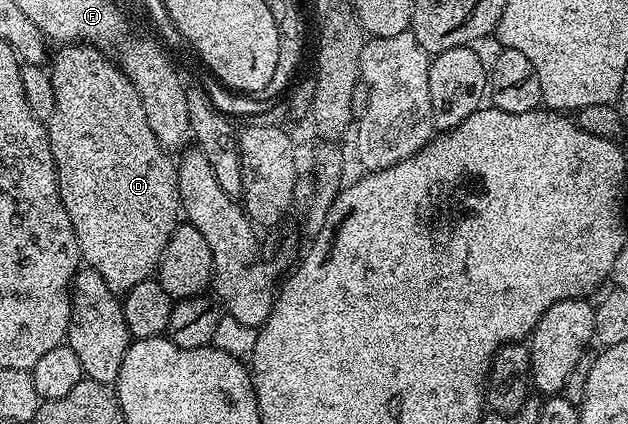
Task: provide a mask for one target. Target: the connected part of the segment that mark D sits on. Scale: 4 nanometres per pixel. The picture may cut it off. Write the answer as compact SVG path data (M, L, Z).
M63 45L58 48L55 60L49 63L51 80L53 81L53 97L57 97L57 105L53 105L53 117L46 120L47 136L51 142L51 152L55 162L55 171L59 175L59 192L61 201L65 205L65 213L69 213L69 221L73 221L73 229L77 237L77 245L82 262L92 267L116 293L126 293L141 281L152 278L156 274L159 261L163 257L163 250L169 237L181 222L181 204L179 201L179 169L176 160L172 157L149 127L148 118L142 108L141 97L137 89L122 68L106 59L104 52L96 46L90 45Z

